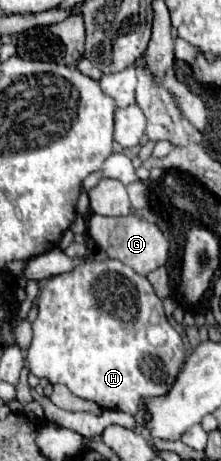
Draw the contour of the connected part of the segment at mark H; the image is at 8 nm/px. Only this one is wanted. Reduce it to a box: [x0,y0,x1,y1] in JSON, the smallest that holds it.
[26,260,184,414]

